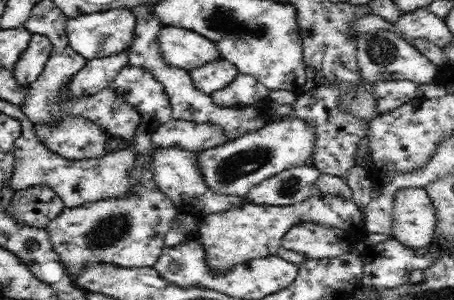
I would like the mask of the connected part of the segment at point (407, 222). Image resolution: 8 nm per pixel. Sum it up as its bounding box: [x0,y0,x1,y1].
[391,187,438,249]

